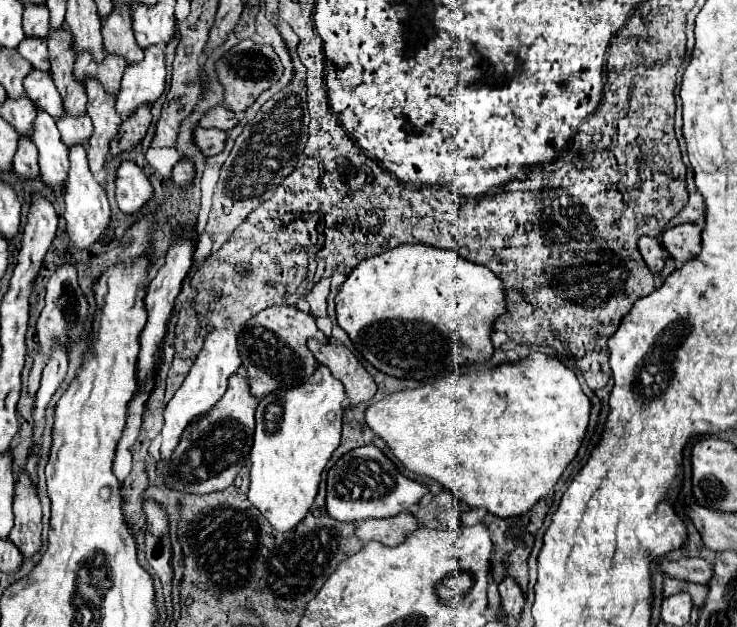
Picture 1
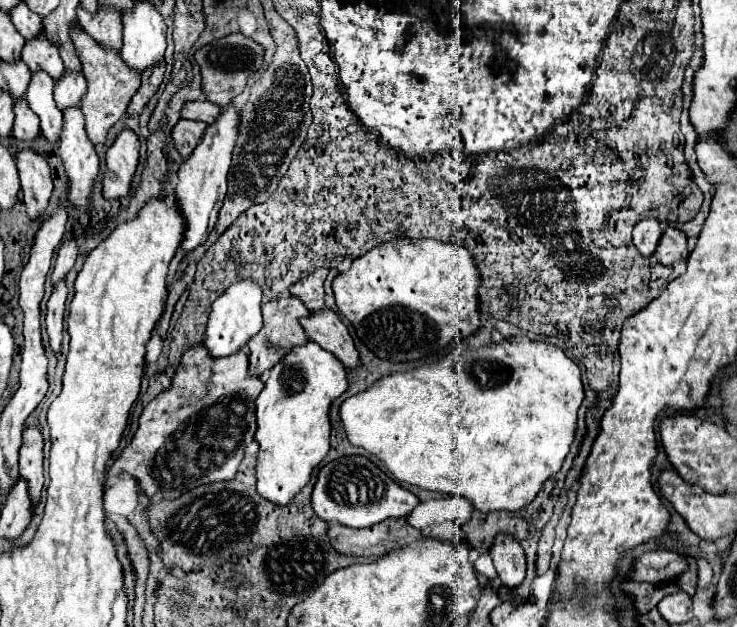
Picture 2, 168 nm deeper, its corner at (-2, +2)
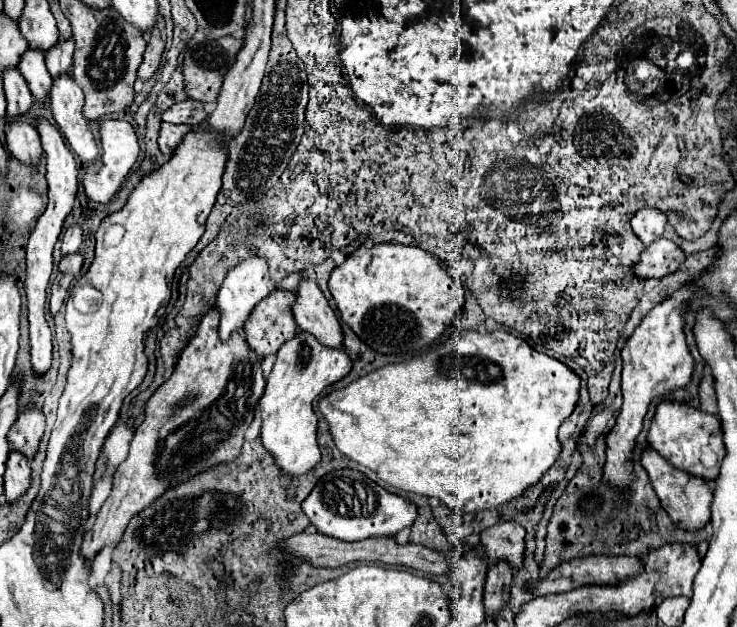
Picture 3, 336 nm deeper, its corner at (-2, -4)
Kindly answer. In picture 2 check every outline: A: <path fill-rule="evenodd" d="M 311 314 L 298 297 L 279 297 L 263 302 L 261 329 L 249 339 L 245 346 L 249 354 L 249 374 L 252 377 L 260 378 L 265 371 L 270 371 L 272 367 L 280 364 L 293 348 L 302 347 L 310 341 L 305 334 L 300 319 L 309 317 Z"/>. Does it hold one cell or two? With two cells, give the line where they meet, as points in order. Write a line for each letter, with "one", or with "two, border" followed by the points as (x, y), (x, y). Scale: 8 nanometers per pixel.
A: one

